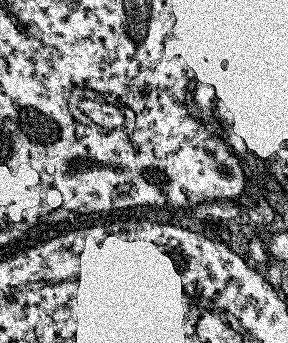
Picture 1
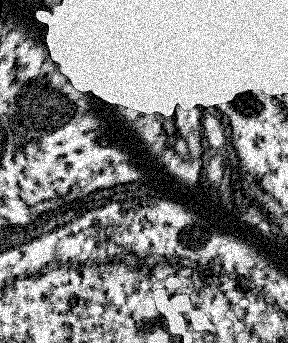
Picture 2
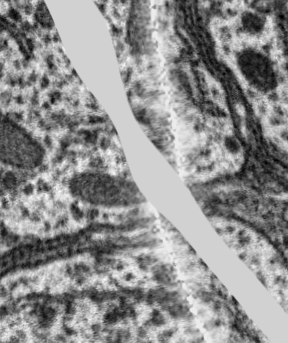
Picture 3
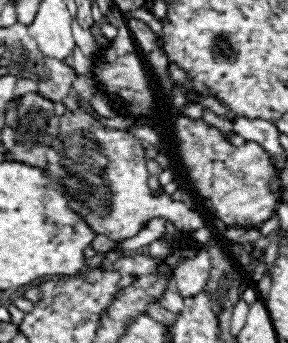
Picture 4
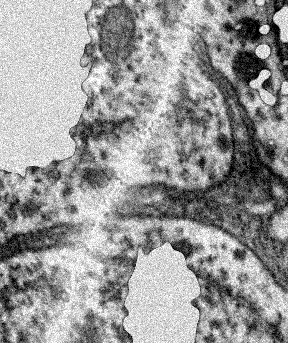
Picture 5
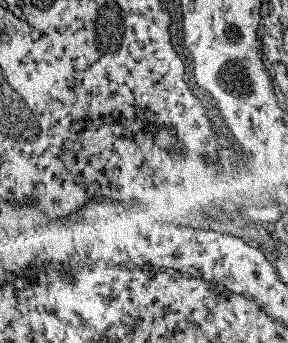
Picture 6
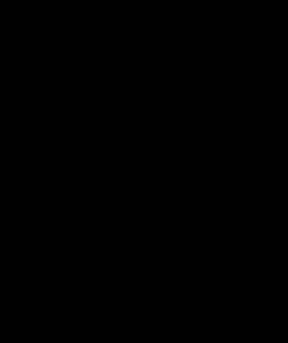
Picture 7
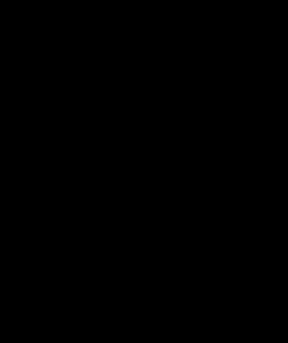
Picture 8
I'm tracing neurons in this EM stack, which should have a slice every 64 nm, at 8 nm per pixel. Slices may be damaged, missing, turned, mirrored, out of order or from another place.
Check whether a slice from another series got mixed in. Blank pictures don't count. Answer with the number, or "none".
4

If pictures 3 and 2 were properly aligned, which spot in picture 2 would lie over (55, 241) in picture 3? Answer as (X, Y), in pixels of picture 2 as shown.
(86, 197)

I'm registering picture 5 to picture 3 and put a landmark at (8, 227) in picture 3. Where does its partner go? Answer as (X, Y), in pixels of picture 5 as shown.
(5, 217)

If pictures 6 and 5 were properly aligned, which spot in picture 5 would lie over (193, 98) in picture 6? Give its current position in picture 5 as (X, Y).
(211, 86)

